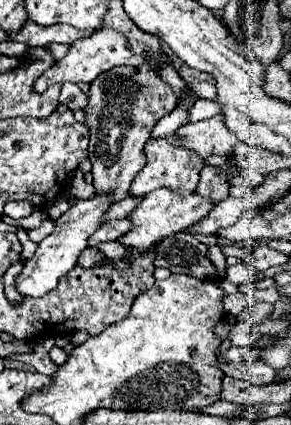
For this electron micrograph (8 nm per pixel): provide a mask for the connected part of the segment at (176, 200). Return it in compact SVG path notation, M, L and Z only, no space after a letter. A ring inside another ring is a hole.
M156 189L156 191L148 193L136 205L136 209L128 215L130 223L132 223L132 229L128 233L124 233L118 239L118 243L128 247L128 249L134 249L134 251L148 251L162 237L192 227L194 223L204 219L212 209L214 209L214 205L208 199L202 199L198 193L190 193L190 195L182 197L182 195L178 195L174 191L168 191L168 189Z

